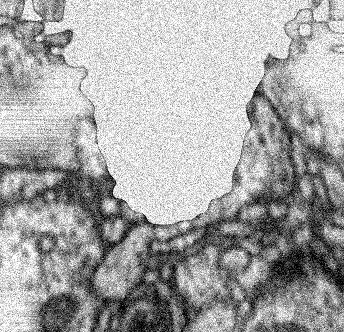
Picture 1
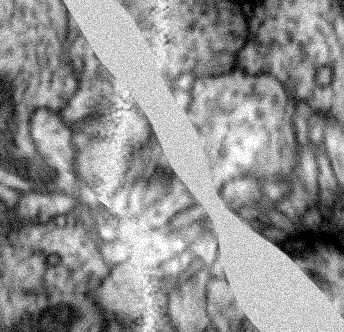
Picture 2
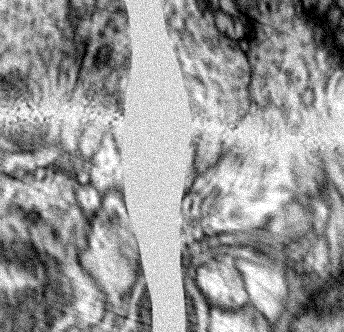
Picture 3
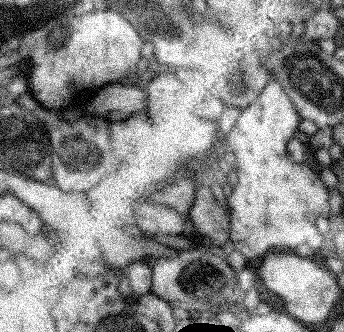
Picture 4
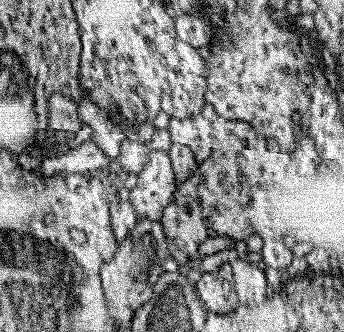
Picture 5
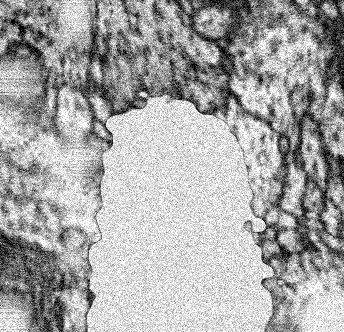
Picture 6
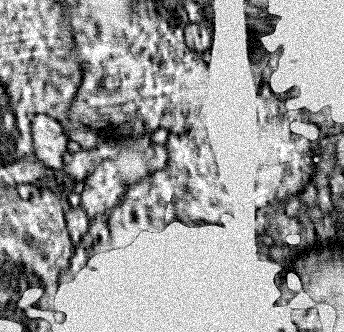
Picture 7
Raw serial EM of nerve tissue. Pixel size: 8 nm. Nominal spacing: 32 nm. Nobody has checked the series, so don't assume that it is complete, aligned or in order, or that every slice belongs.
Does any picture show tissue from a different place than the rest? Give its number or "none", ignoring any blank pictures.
4

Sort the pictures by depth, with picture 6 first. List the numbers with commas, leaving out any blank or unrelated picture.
6, 5, 7, 3, 2, 1

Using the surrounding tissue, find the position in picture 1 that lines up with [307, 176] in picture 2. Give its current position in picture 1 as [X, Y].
[302, 198]

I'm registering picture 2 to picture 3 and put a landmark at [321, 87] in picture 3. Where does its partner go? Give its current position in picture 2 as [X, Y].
[342, 66]

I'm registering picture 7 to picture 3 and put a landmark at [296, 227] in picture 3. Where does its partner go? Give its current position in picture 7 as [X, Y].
[272, 214]

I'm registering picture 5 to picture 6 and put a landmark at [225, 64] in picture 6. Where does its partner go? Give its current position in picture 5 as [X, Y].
[204, 73]

